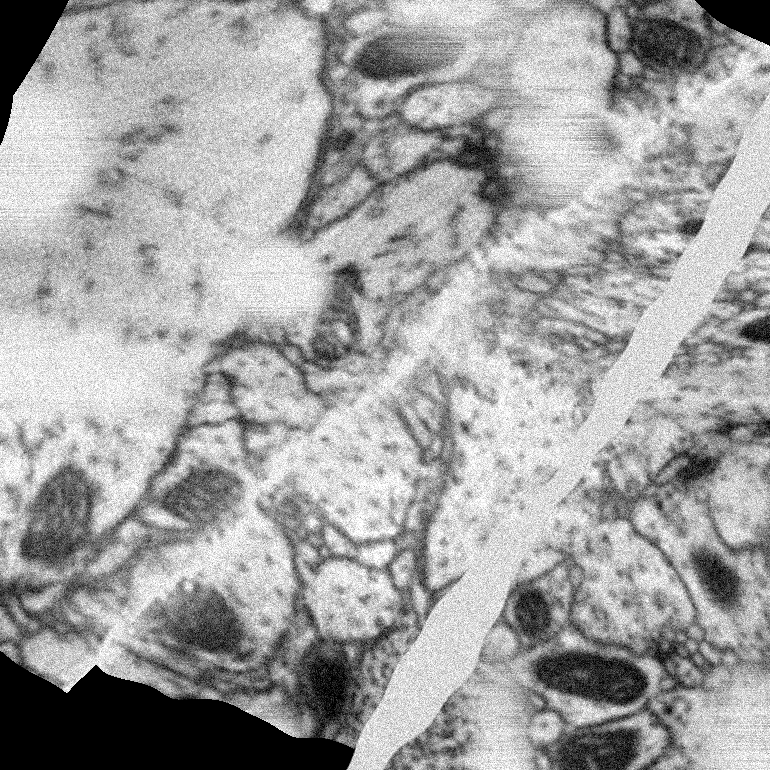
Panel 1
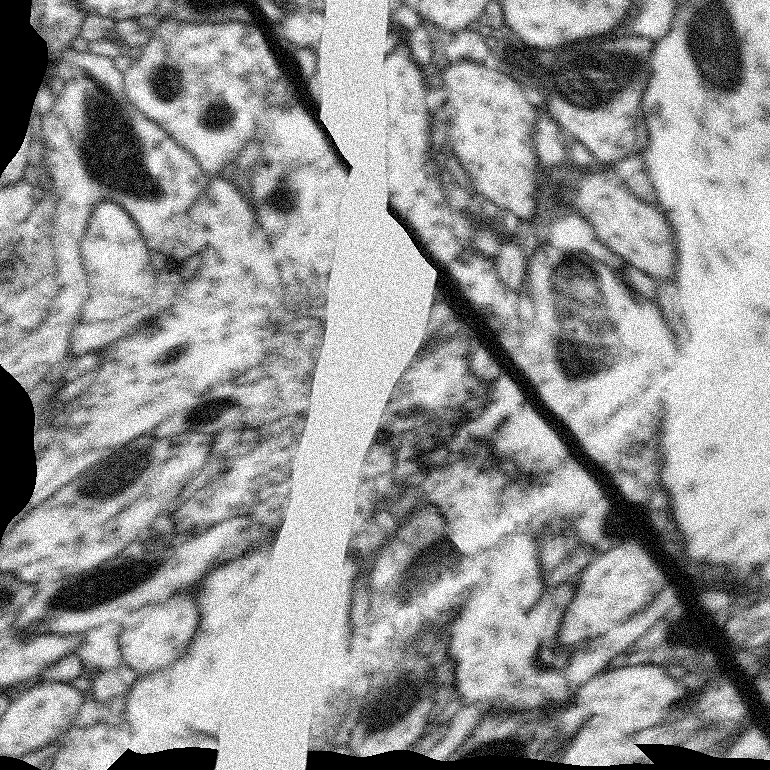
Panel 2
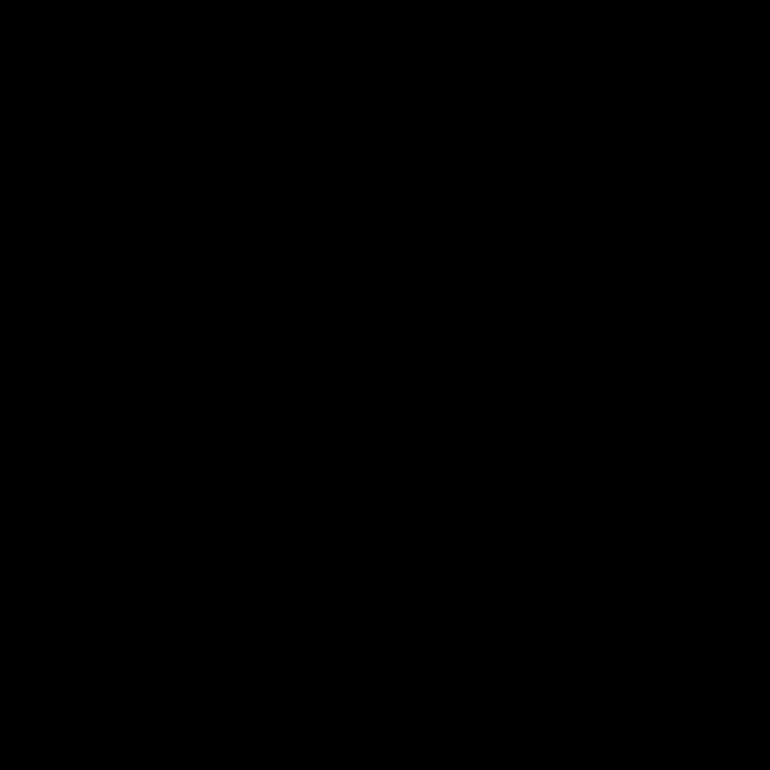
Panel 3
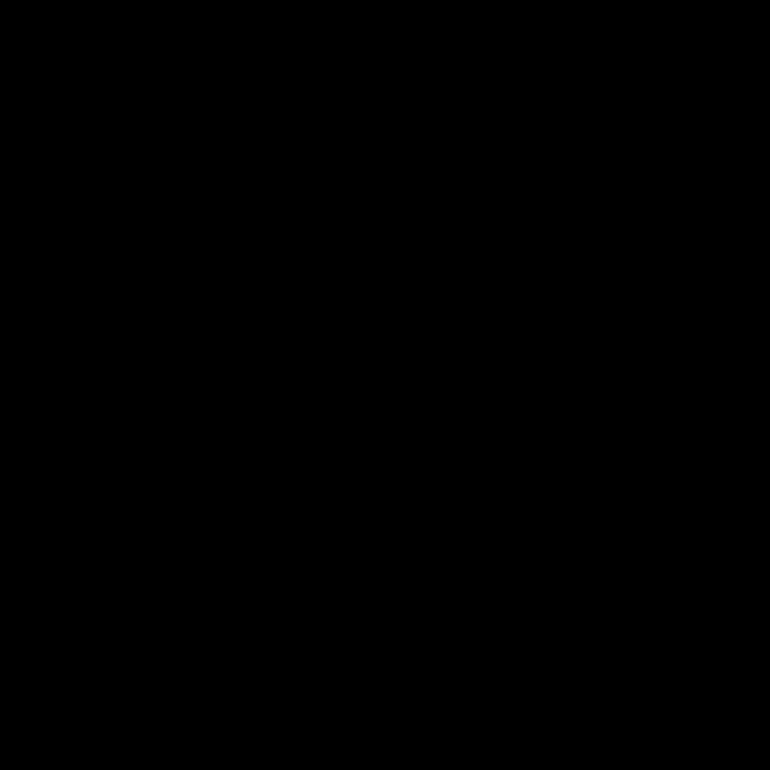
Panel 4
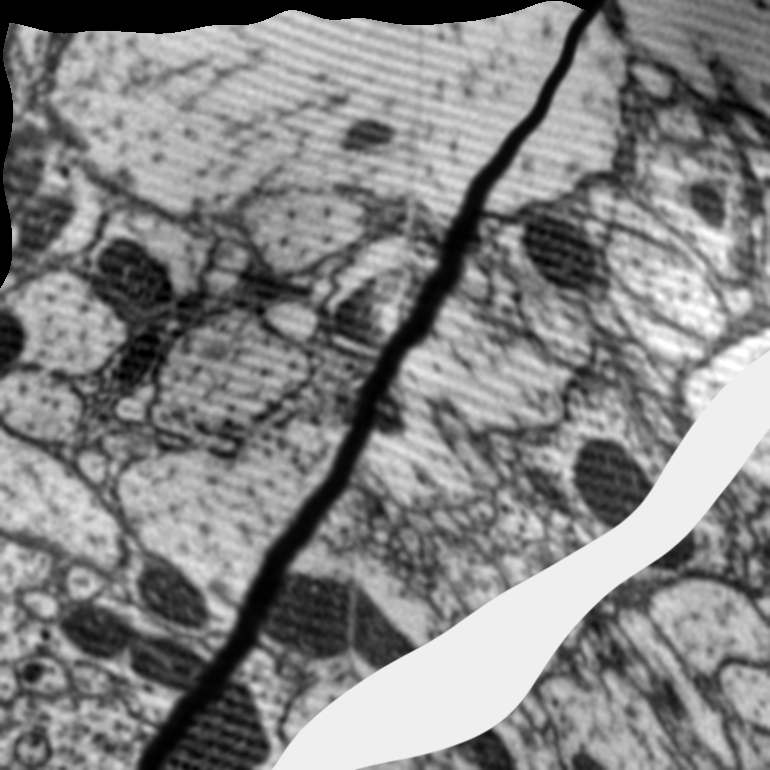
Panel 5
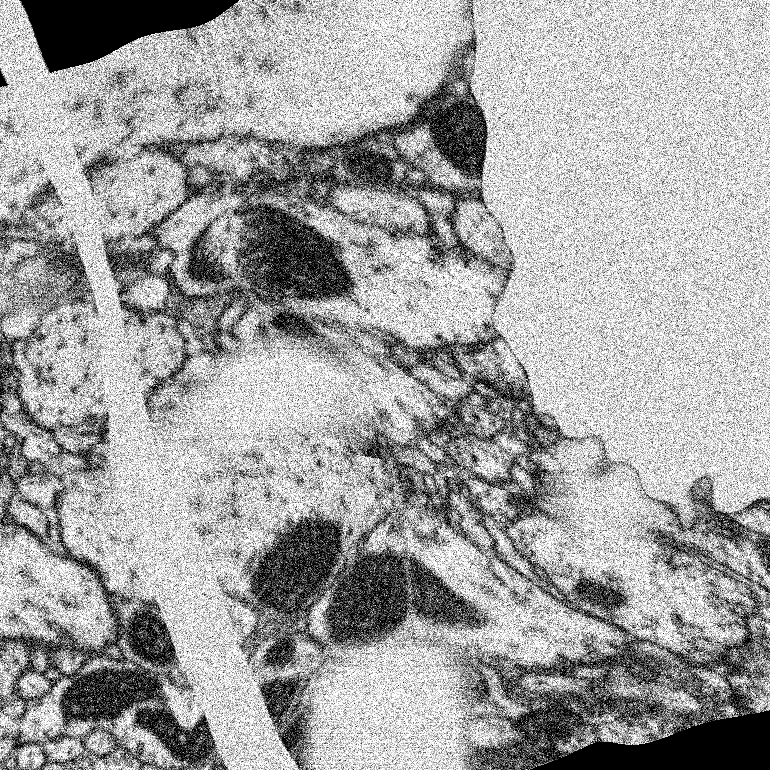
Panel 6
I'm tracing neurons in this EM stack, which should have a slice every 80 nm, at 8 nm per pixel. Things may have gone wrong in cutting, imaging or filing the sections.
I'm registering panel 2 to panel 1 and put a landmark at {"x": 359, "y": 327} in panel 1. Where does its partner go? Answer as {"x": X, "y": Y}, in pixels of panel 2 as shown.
{"x": 557, "y": 299}

